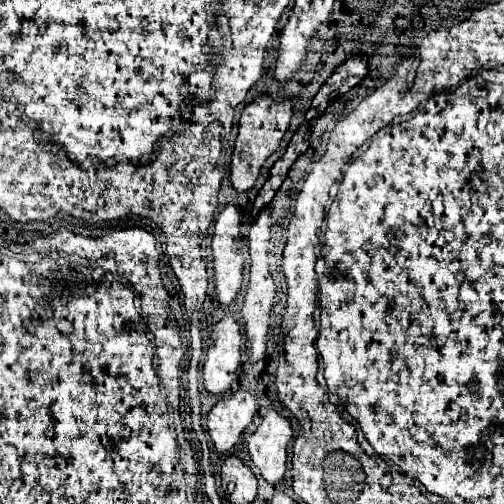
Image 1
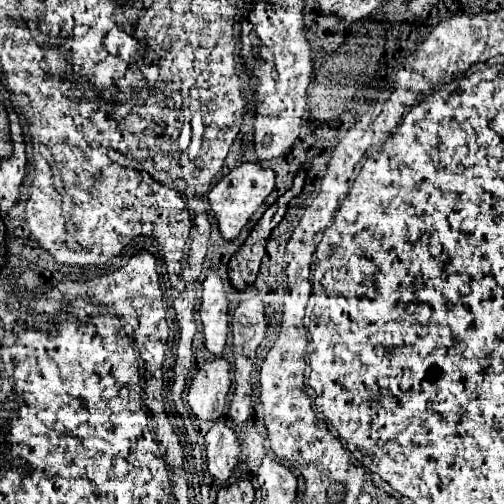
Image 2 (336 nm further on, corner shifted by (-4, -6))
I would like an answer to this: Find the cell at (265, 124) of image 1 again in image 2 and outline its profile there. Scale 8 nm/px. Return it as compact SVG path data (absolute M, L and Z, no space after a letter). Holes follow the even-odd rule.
M241 164L229 174L223 176L223 180L209 192L209 204L217 218L217 226L221 236L231 242L239 236L241 228L251 220L255 210L265 202L265 198L271 194L275 186L275 172L269 168L263 168L261 164Z

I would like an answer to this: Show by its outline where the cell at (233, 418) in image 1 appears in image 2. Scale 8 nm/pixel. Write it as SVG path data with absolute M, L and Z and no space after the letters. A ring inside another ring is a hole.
M217 420L213 428L207 432L205 462L207 462L209 474L217 482L225 484L231 478L239 462L239 442L227 420Z

